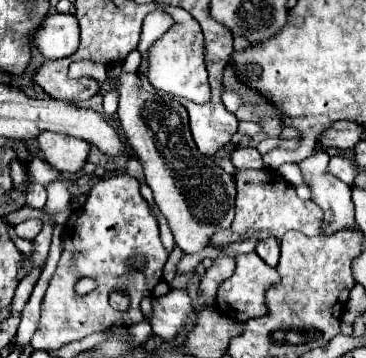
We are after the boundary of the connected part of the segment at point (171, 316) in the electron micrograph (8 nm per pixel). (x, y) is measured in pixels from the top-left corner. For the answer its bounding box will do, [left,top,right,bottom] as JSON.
[149,288,193,340]

